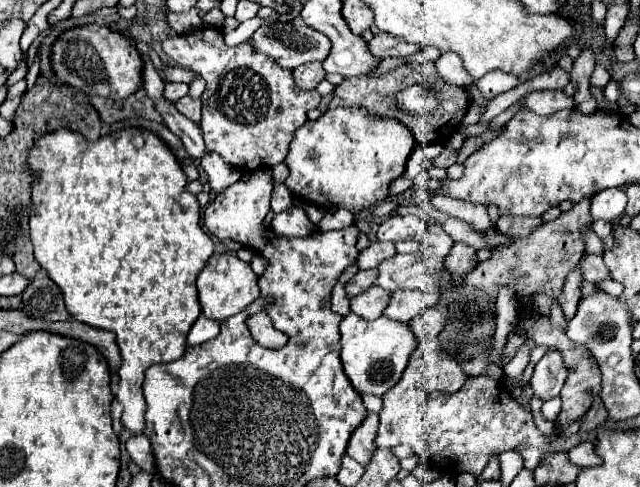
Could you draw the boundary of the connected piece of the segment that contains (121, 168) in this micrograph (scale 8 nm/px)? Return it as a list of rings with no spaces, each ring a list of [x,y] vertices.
[[[125,128],[122,132],[102,136],[94,144],[86,142],[78,132],[56,130],[48,136],[42,136],[30,152],[30,168],[40,172],[40,182],[34,184],[34,190],[32,190],[32,214],[30,214],[30,236],[32,236],[32,244],[34,244],[34,258],[48,272],[50,280],[54,280],[58,284],[58,288],[62,290],[66,310],[74,320],[84,322],[94,328],[100,328],[100,330],[110,330],[116,334],[116,342],[118,342],[118,348],[122,354],[122,366],[118,370],[120,384],[118,384],[116,398],[124,406],[122,424],[132,434],[144,434],[144,428],[146,428],[144,426],[146,404],[144,404],[144,394],[142,394],[144,370],[150,368],[152,364],[180,360],[186,354],[186,336],[188,336],[192,324],[202,314],[198,290],[196,290],[196,276],[214,252],[214,242],[202,230],[202,224],[200,224],[200,204],[194,194],[186,192],[184,186],[188,180],[182,174],[182,168],[178,166],[174,154],[170,154],[170,148],[168,150],[166,148],[168,146],[156,134],[150,134],[148,130],[142,130],[142,128]]]

